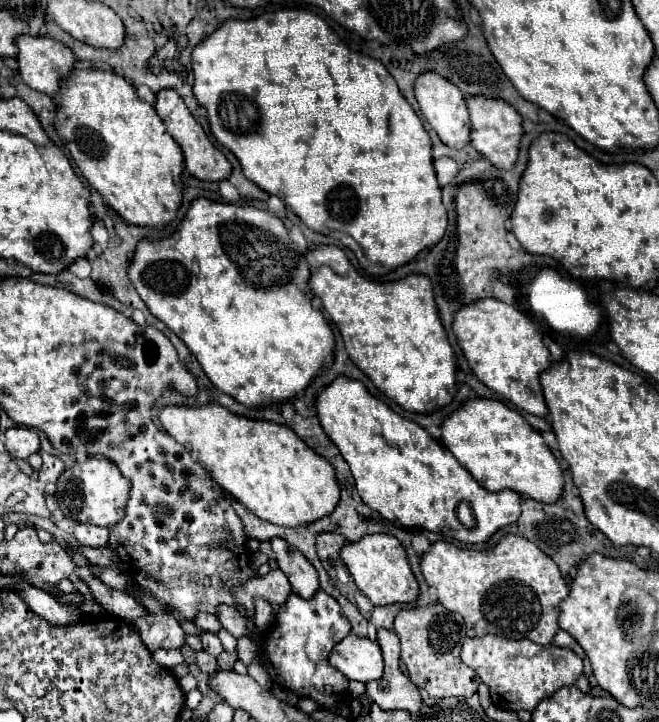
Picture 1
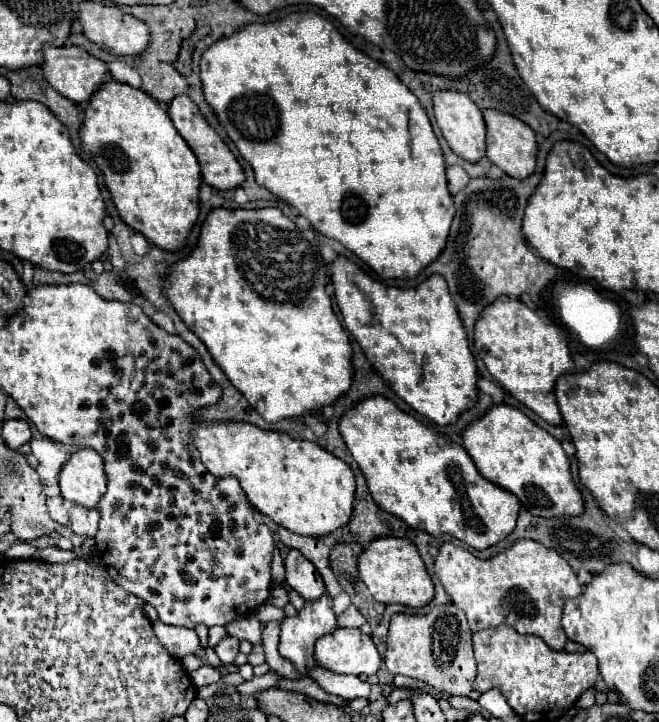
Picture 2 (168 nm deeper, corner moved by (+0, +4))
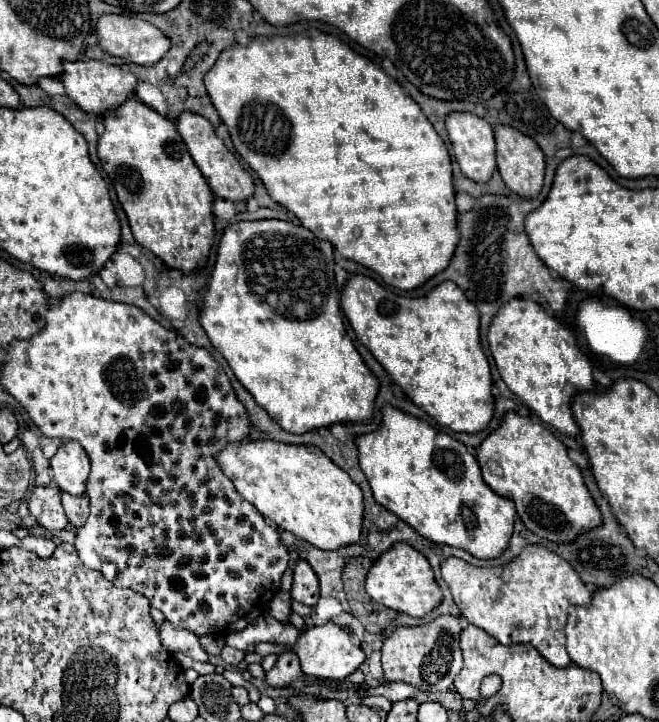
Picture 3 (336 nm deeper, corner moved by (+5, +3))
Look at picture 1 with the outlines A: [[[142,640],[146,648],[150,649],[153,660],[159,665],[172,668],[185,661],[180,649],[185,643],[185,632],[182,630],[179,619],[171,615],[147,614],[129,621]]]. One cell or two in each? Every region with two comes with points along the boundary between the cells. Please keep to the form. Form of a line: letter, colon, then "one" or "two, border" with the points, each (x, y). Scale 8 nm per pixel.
A: two, border (179, 649), (159, 648), (151, 652)

